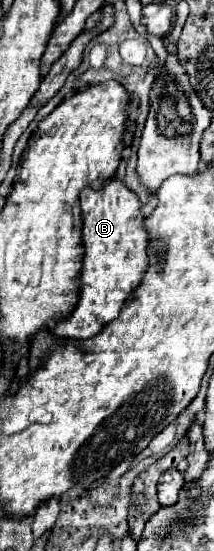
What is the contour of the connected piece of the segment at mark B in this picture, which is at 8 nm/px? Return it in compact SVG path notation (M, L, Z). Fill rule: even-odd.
M115 177L109 179L101 189L85 187L81 191L83 269L79 273L79 301L71 315L55 323L53 333L57 337L77 341L91 339L103 329L105 323L119 315L127 295L139 285L139 279L149 263L149 231L145 229L145 217L139 207L139 197Z

